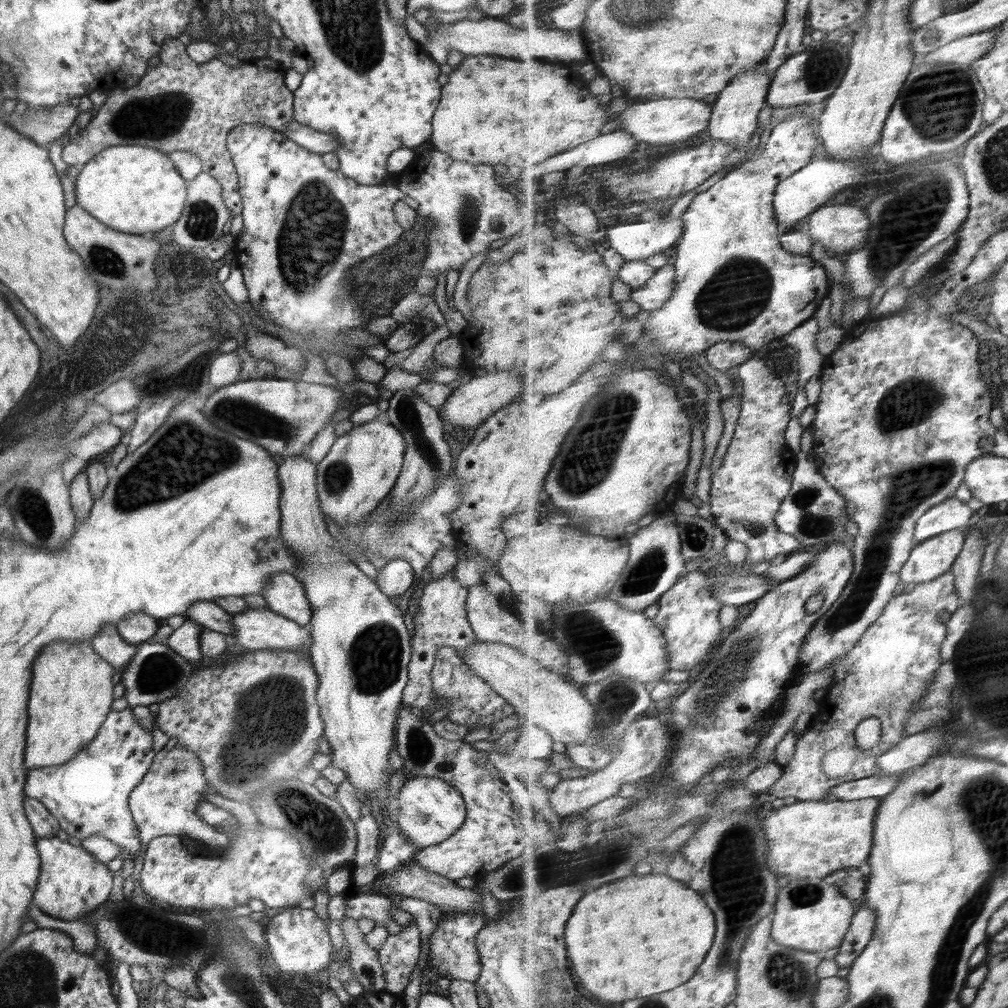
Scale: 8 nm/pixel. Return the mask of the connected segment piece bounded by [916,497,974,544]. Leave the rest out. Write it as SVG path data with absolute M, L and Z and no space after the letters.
M956 497L942 502L922 515L918 521L916 542L919 544L951 530L968 530L972 518L974 518L974 510L967 502L962 502Z

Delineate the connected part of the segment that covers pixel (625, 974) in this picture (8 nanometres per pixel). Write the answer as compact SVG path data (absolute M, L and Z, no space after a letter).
M668 874L632 876L589 891L568 922L568 954L584 986L602 998L602 1004L620 1004L668 992L691 981L710 954L718 932L717 915L704 895Z

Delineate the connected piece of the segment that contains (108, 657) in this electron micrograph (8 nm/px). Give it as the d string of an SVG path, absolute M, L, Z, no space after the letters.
M108 624L89 643L100 658L104 658L116 672L120 672L136 654L136 645L126 643L117 631L116 625Z

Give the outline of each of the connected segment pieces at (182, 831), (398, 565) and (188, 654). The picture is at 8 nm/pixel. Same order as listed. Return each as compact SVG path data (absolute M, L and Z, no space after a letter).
M175 745L171 750L155 753L150 768L128 795L130 812L138 827L142 847L158 836L188 836L208 848L221 850L229 847L230 834L206 824L196 813L200 800L205 800L210 787L204 777L202 761L194 751Z
M392 558L382 568L377 569L375 583L388 598L403 598L403 595L414 588L414 568L404 558Z
M185 618L184 623L173 630L166 644L187 661L200 662L203 657L200 648L202 628L203 626L196 621Z

